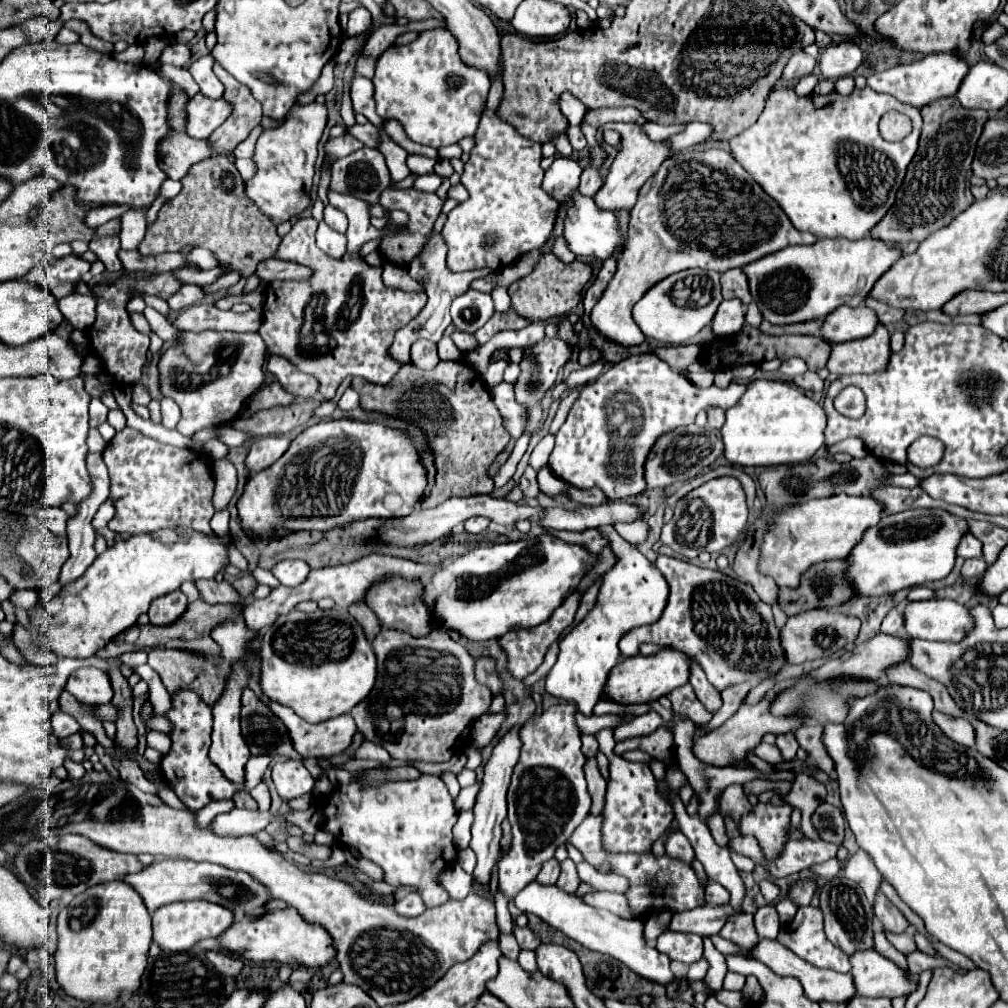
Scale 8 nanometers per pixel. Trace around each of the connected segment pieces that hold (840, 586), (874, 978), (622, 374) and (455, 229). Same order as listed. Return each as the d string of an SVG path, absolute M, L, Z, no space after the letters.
M845 559L821 561L805 571L797 589L785 587L779 591L779 607L787 615L797 615L811 609L833 609L855 597L845 585Z
M865 949L861 953L853 953L851 957L851 977L861 997L899 997L909 995L917 983L907 979L905 973L881 957L873 949Z
M655 353L631 355L609 367L579 391L577 401L555 437L549 469L573 487L599 487L611 501L641 495L647 489L645 461L649 449L657 443L657 437L691 425L697 413L709 405L731 409L743 393L745 385L737 381L727 389L715 385L709 389L695 387L685 375L675 373Z
M491 109L483 113L475 141L477 145L471 151L469 161L465 163L465 173L461 175L461 183L469 191L469 199L449 213L447 223L443 227L443 237L449 247L447 267L451 271L471 271L481 267L503 269L515 263L521 255L539 249L549 239L559 209L559 201L555 201L555 197L545 193L541 187L543 169L539 165L539 143L523 137L511 123L497 117L497 113Z

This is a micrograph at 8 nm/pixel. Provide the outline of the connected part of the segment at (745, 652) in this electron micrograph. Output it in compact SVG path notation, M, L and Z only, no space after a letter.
M659 555L655 565L665 575L671 595L657 623L637 627L621 639L619 649L625 657L637 655L641 643L673 645L691 657L705 659L709 681L719 691L743 681L755 683L781 671L785 659L771 605L761 601L749 583L665 555Z

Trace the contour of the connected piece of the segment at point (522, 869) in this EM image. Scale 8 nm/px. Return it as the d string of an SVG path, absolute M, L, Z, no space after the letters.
M559 703L543 711L541 717L531 717L523 729L521 729L521 757L519 763L515 765L515 773L511 779L511 787L507 793L507 803L509 803L509 823L511 823L511 849L499 863L499 887L513 897L519 889L523 889L531 879L537 877L541 871L543 863L553 859L553 853L559 845L567 843L571 833L577 829L577 825L587 817L589 807L591 807L591 797L587 793L587 783L585 783L585 757L581 753L581 731L577 731L575 723L575 711L577 705L573 703Z

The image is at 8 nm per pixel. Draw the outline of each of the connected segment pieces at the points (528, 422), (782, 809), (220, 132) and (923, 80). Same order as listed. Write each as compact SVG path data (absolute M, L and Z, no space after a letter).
M543 337L543 341L535 343L533 347L523 347L523 359L519 363L521 373L515 383L515 401L525 407L525 429L523 429L525 435L533 437L541 431L541 421L543 421L541 399L545 397L545 391L553 387L557 371L571 359L571 353L573 349L565 341L551 339L551 337Z
M757 803L749 813L741 817L739 835L755 837L763 851L763 857L767 861L775 861L781 857L785 843L789 841L791 811L791 805Z
M215 65L213 71L225 85L225 101L233 105L233 111L225 119L225 123L219 125L207 137L211 145L211 155L223 155L231 153L241 141L249 137L251 129L255 129L261 123L263 109L261 103L253 95L249 95L249 89L241 85L233 75L229 75L225 69L221 69L221 65Z
M931 53L929 57L923 57L915 63L899 63L891 69L869 75L867 85L879 93L889 93L903 103L923 107L935 99L953 97L961 81L965 79L967 71L969 71L969 63L963 57L953 57L953 53Z

